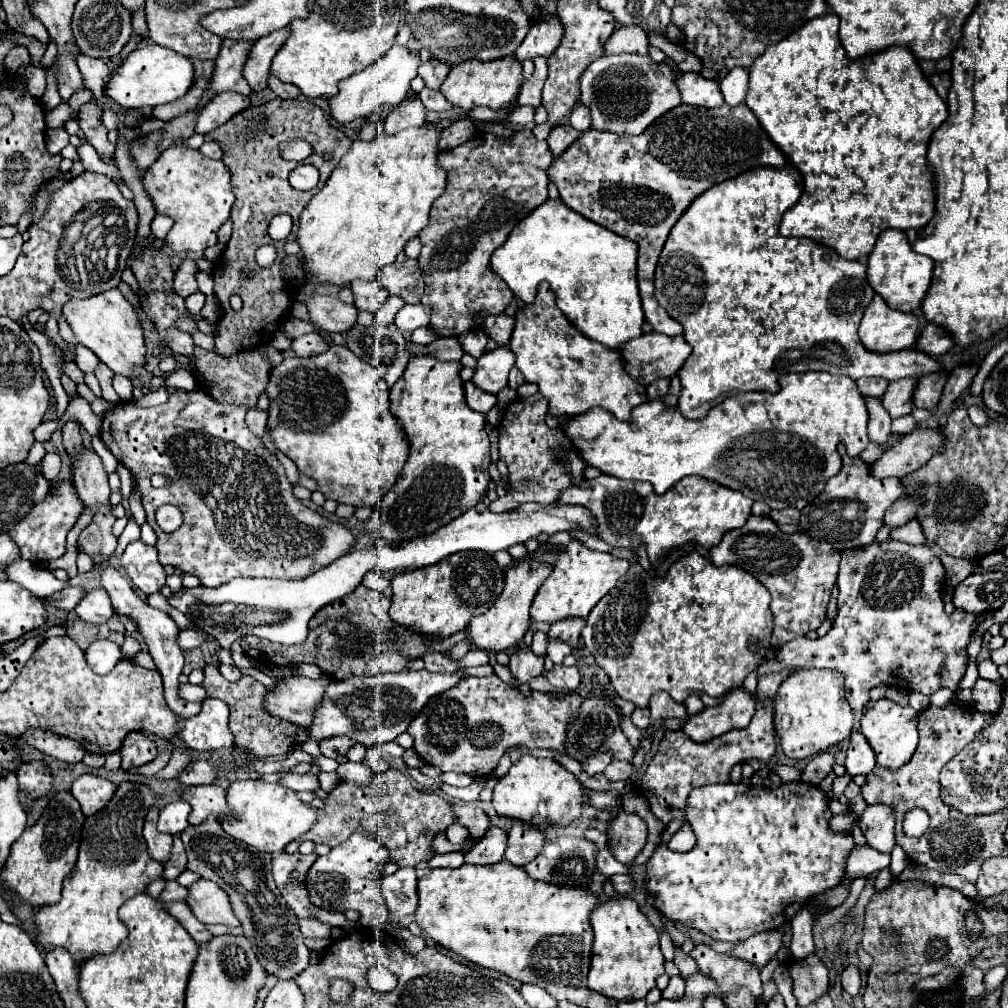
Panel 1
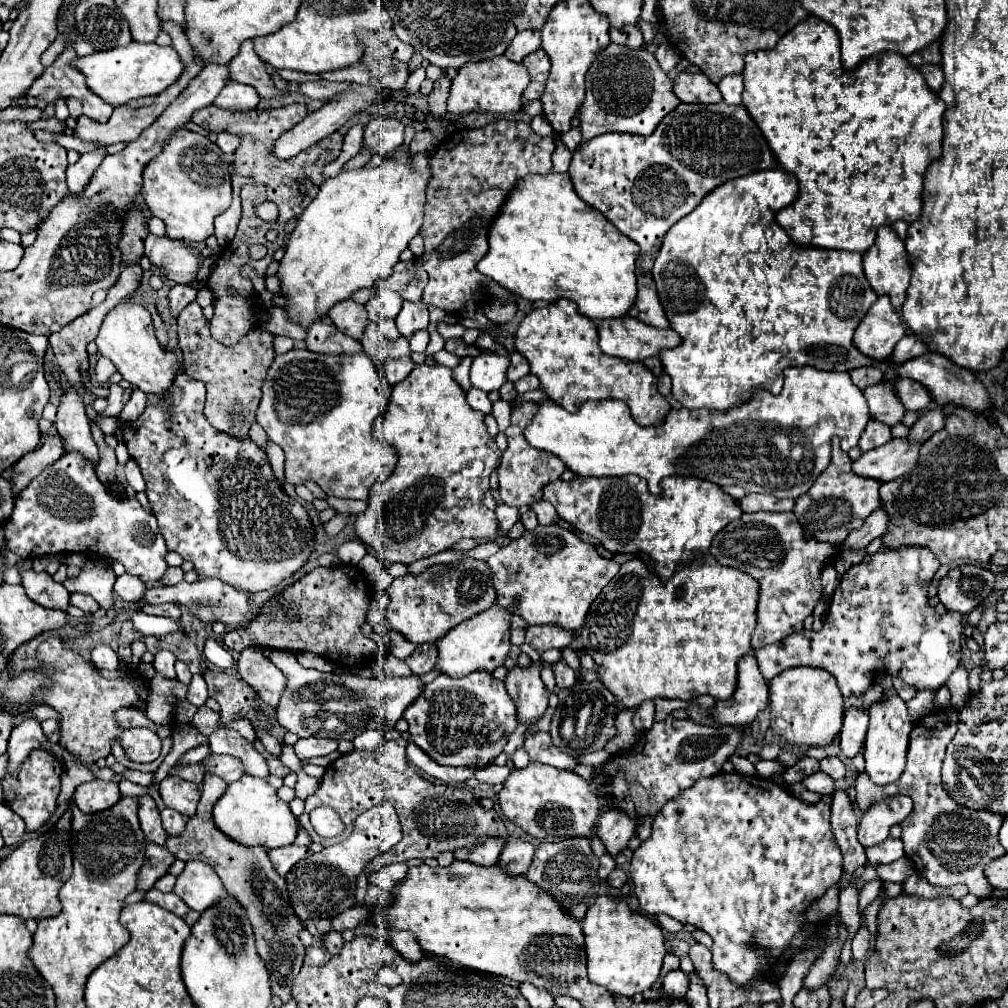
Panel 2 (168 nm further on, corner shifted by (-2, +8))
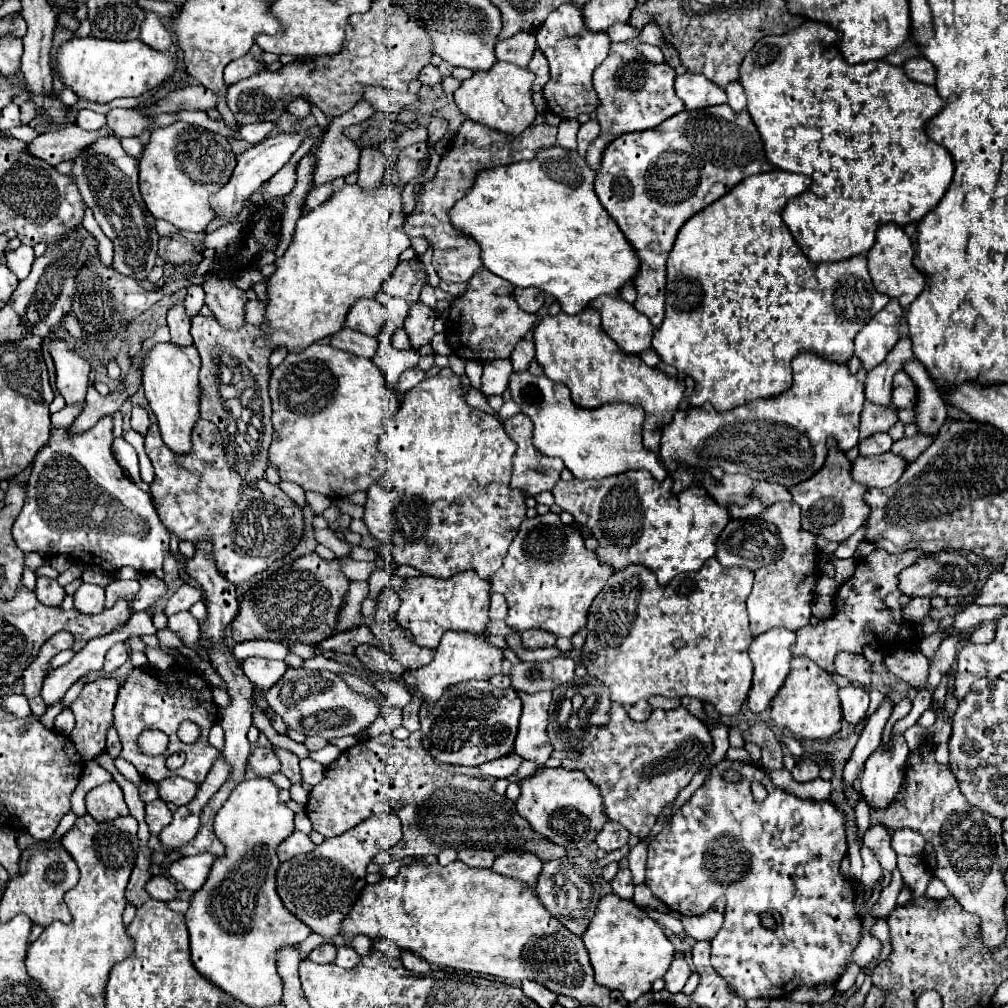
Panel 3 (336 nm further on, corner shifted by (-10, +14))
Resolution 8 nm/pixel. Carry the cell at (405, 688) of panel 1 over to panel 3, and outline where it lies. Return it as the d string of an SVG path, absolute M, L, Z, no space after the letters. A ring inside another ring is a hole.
M289 668L285 676L265 692L265 700L291 730L303 732L305 736L347 736L361 734L381 714L379 700L357 694L339 674L329 670L295 670Z

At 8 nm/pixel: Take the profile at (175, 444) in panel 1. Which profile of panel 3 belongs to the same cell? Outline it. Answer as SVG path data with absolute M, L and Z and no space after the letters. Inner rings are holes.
M199 418L191 442L191 452L173 454L173 450L165 448L157 422L149 426L145 452L155 468L155 480L151 484L155 508L161 522L179 540L189 540L197 546L209 538L217 570L231 584L241 586L287 556L301 542L303 508L265 478L255 482L241 480L227 460L223 436L213 422Z

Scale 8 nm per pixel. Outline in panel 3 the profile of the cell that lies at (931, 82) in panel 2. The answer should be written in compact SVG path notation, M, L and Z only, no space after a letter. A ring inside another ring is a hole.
M911 58L905 62L905 72L911 80L923 82L923 84L935 84L935 66L925 58Z

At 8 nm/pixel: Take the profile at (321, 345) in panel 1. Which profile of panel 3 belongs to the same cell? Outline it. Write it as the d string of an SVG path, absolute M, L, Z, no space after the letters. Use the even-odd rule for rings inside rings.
M341 328L337 334L331 336L331 346L337 346L341 350L347 350L355 356L373 358L377 354L377 338L371 338L367 334L361 334L351 328Z

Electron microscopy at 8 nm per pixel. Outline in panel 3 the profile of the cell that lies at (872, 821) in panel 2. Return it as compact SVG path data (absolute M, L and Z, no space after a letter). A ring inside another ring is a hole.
M879 824L877 826L869 826L869 830L863 836L863 844L867 848L871 848L871 852L877 856L879 864L885 870L893 872L897 868L897 854L893 852L889 840L891 840L889 830L885 826L879 826Z

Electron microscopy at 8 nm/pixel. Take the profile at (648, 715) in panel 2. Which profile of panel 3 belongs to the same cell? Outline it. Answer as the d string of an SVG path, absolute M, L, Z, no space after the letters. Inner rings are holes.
M639 700L637 704L633 704L633 706L629 708L629 716L631 716L635 722L643 722L645 718L649 718L649 714L651 714L651 706L649 706L647 700Z

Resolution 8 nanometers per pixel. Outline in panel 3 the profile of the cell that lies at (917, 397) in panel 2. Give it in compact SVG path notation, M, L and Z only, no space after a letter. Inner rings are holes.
M897 372L893 380L893 404L901 408L913 408L917 404L917 388L909 380L907 372Z

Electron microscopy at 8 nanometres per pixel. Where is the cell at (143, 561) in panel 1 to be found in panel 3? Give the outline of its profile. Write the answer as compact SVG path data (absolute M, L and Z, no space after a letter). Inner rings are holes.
M103 416L91 430L81 436L69 436L65 428L51 428L51 440L35 458L33 472L27 480L25 506L13 524L13 538L23 552L49 554L69 554L85 566L99 566L107 572L117 572L129 566L141 574L155 572L163 568L165 552L169 548L169 530L157 516L151 502L151 494L143 492L135 482L131 482L121 466L117 464L111 444L113 444L113 416Z

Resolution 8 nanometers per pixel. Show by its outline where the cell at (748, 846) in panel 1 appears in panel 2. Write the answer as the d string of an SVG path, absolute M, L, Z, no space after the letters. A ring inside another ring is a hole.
M719 772L713 778L701 778L701 782L695 782L689 790L681 792L677 798L669 800L661 812L655 816L653 820L653 832L647 840L641 842L641 846L633 852L633 860L631 860L631 880L635 884L635 896L641 904L641 914L651 918L655 914L667 914L675 920L679 920L681 924L691 924L695 928L705 930L711 938L713 938L713 968L717 972L723 972L729 976L729 980L743 988L743 986L751 986L753 980L769 980L773 982L775 978L775 968L781 960L785 960L785 954L791 950L791 958L795 954L799 954L801 950L809 948L811 940L821 938L819 932L819 924L809 924L805 914L809 910L809 906L813 902L817 902L825 890L833 884L839 882L841 872L843 872L843 856L841 850L835 842L835 836L831 832L831 822L829 822L829 814L831 814L831 796L823 796L819 802L815 804L805 804L801 800L797 800L795 796L791 796L785 788L781 788L779 784L775 784L769 778L759 778L759 776L745 776L745 774L737 774L737 772ZM805 928L805 930L803 930ZM795 936L803 936L803 944L801 946L793 946L791 940ZM749 944L755 944L759 950L749 950Z

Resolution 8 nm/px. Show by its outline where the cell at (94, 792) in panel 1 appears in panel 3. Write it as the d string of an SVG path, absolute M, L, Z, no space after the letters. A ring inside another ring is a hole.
M107 782L89 790L85 802L87 802L87 812L95 820L111 820L129 814L129 808L125 804L123 792L117 782Z

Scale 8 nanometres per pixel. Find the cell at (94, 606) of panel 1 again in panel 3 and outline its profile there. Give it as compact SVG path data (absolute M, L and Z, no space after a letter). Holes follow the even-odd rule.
M81 584L73 594L75 608L83 614L99 614L105 608L105 590L97 584Z

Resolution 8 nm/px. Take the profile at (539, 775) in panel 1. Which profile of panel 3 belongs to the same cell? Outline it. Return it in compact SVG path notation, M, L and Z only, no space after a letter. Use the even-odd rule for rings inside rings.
M537 768L537 772L519 782L521 796L517 798L517 812L531 824L531 828L543 834L557 846L567 850L587 848L597 832L607 822L603 812L601 790L597 790L581 770L565 768Z

